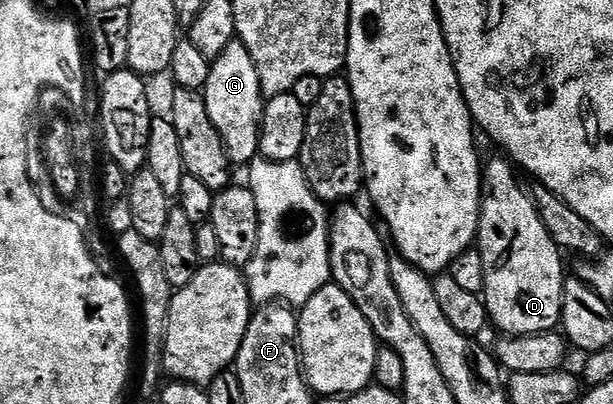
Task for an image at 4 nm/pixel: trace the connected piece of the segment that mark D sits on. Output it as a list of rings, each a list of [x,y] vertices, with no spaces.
[[[504,156],[501,157],[494,161],[486,160],[481,174],[481,222],[477,228],[475,245],[483,255],[485,310],[489,312],[492,324],[502,329],[502,334],[526,337],[536,333],[552,333],[560,326],[561,308],[565,298],[567,270],[561,262],[563,253],[551,239],[547,227],[543,227],[543,219],[539,219],[539,211],[532,196],[526,190],[525,193],[521,190],[521,181],[517,178],[518,170]]]

